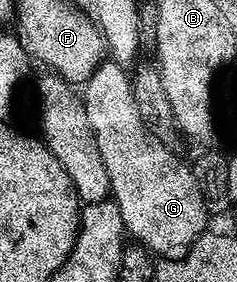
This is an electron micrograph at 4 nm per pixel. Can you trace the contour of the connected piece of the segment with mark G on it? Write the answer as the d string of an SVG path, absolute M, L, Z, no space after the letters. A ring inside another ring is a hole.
M105 61L85 80L83 102L87 121L91 121L103 165L107 165L111 198L119 205L126 232L154 256L178 259L200 235L206 234L203 193L195 185L192 166L184 163L172 146L162 143L140 116L133 96L133 80L130 72L125 71L122 64Z

